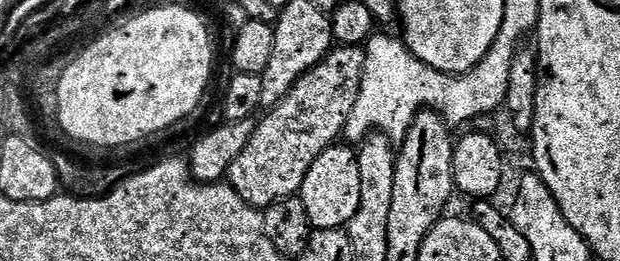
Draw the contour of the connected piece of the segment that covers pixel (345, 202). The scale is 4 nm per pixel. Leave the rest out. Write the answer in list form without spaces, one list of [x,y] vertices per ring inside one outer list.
[[[335,145],[328,148],[316,161],[312,161],[312,169],[308,169],[308,177],[304,177],[300,197],[304,201],[304,209],[308,209],[311,228],[320,231],[337,231],[349,228],[352,217],[356,217],[356,209],[360,209],[360,165],[358,153],[353,146]]]

